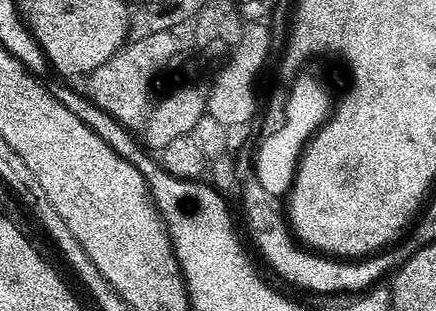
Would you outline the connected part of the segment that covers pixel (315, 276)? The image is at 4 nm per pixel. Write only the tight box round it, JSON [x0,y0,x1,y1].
[234,139,399,295]

